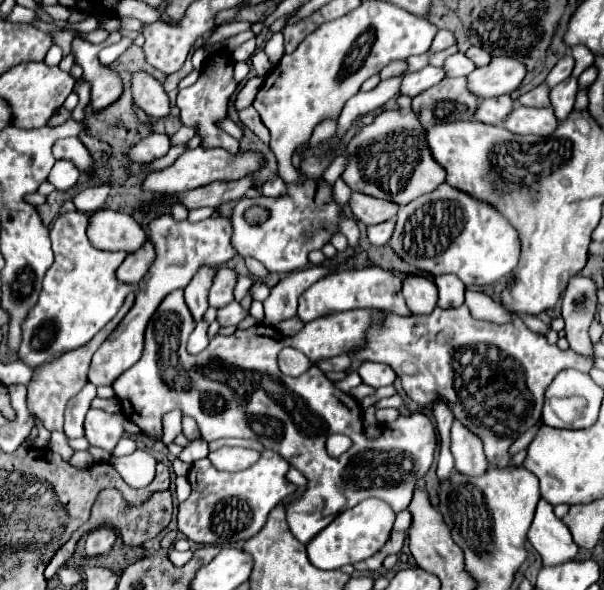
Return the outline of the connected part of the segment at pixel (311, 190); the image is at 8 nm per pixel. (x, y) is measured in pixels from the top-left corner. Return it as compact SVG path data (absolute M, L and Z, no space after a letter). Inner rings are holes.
M321 156L321 158L309 158L303 160L301 172L309 178L307 182L295 186L287 184L289 194L281 198L241 198L231 214L233 224L233 248L239 252L239 256L255 258L259 260L269 272L293 272L301 270L307 264L307 254L311 250L321 250L323 244L331 240L331 236L339 230L339 206L333 200L333 192L329 186L321 182L323 170L331 164L333 156ZM251 206L261 206L269 210L269 218L257 226L251 226L245 222L245 210Z

